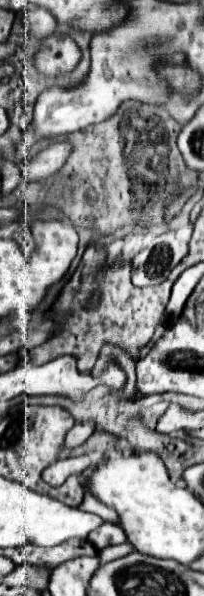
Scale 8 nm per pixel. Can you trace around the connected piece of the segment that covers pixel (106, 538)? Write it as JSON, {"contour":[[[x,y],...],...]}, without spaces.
{"contour":[[[106,522],[106,524],[102,524],[98,530],[94,530],[94,534],[90,534],[88,540],[90,540],[98,550],[102,550],[102,548],[106,548],[106,546],[126,542],[126,534],[124,534],[124,530],[122,530],[118,524]]]}

